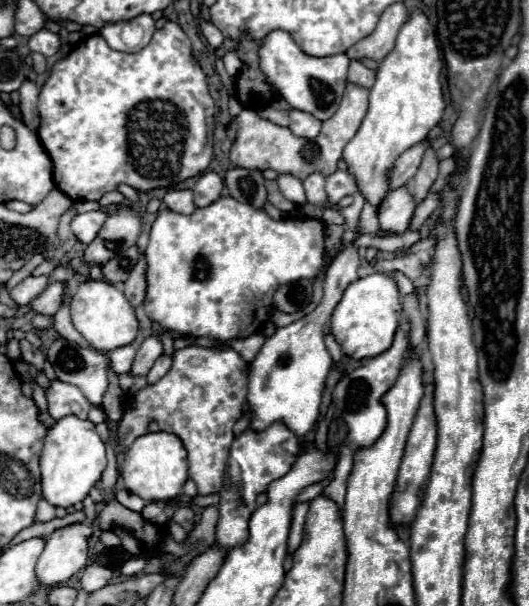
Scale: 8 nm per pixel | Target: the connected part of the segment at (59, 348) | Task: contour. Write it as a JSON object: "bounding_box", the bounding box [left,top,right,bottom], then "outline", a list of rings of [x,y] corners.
{"bounding_box":[48,338,108,404],"outline":[[[58,338],[48,348],[48,360],[62,382],[74,384],[94,404],[102,404],[108,388],[108,356],[92,348],[82,348],[66,338]]]}

